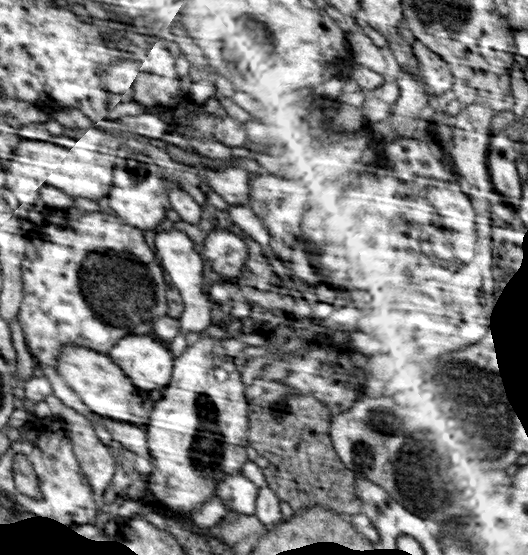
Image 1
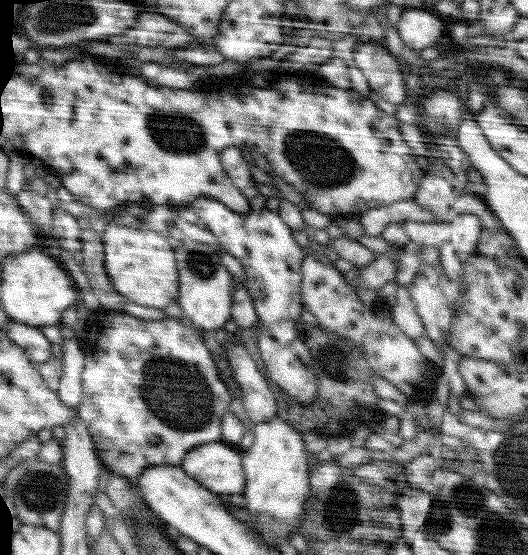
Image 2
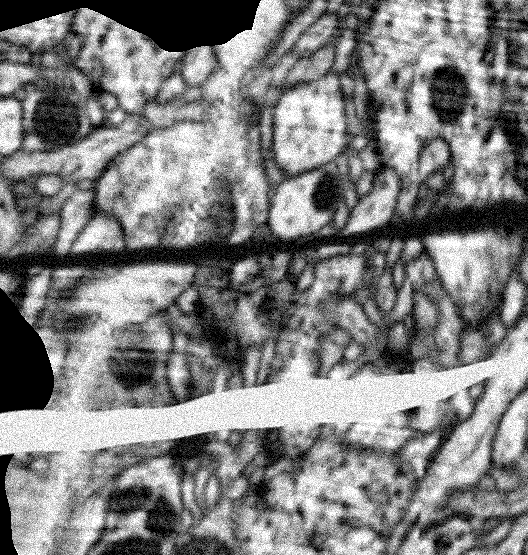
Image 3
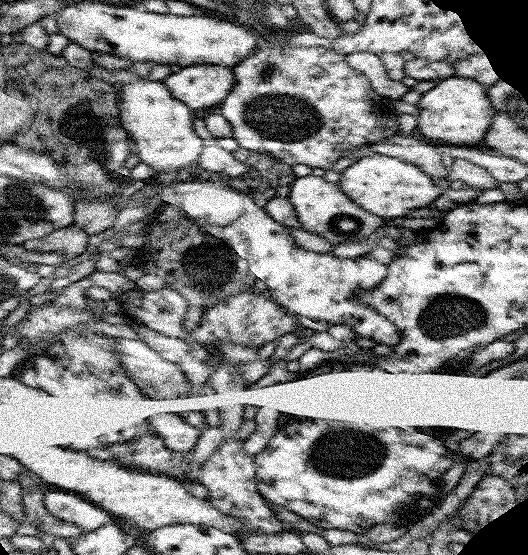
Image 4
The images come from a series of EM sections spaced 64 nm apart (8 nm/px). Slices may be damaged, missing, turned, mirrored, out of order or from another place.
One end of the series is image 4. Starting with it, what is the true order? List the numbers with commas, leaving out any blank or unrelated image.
4, 2, 3, 1

